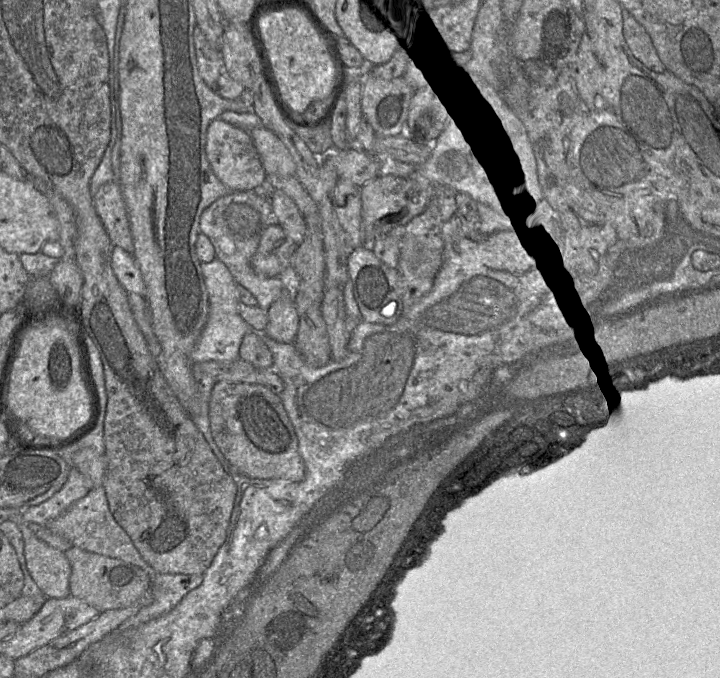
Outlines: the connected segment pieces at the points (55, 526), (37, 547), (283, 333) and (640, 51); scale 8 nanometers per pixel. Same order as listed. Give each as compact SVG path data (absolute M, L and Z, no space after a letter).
M102 485L91 488L84 497L77 500L65 513L49 522L48 528L65 538L72 546L130 563L141 568L150 577L159 574L143 560L130 537L114 519Z
M24 523L24 525L20 524L20 528L25 542L24 554L27 568L42 593L47 598L68 597L71 594L69 588L71 566L65 552L60 551L39 539L30 529L29 523Z
M291 286L268 309L268 321L263 330L270 338L281 343L292 343L299 327L295 292Z
M627 11L622 16L624 39L632 56L650 71L663 73L666 69L645 29Z

